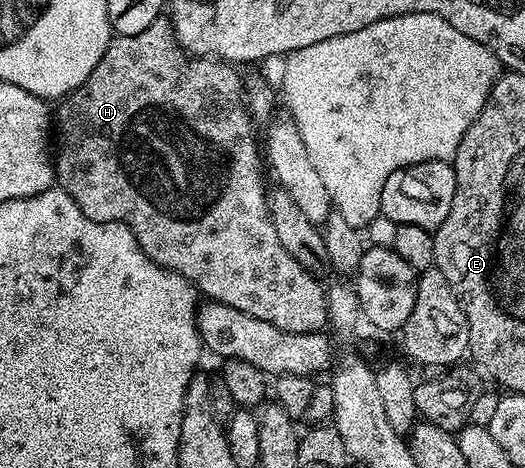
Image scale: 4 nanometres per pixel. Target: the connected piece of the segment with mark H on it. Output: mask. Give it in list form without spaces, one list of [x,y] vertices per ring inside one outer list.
[[[161,16],[161,17],[159,17],[159,18],[156,18],[156,19],[155,19],[155,20],[154,20],[154,24],[150,24],[150,28],[142,28],[142,32],[138,32],[138,33],[137,33],[137,34],[135,34],[135,35],[134,35],[134,36],[126,36],[126,35],[125,35],[125,34],[118,34],[118,35],[115,35],[115,37],[113,37],[113,40],[112,40],[112,42],[111,42],[111,43],[110,43],[110,44],[109,44],[109,45],[108,45],[108,47],[107,47],[107,48],[106,48],[106,52],[105,52],[105,53],[104,53],[104,55],[103,55],[103,56],[102,56],[102,60],[98,60],[98,64],[97,64],[97,65],[96,65],[96,67],[95,67],[95,68],[94,68],[94,72],[90,72],[90,76],[86,76],[86,80],[85,80],[85,81],[84,81],[84,82],[83,82],[83,84],[81,84],[81,85],[80,85],[80,86],[79,86],[79,88],[77,88],[77,89],[76,89],[76,91],[74,91],[74,93],[72,93],[72,94],[70,94],[70,95],[68,95],[68,97],[67,97],[67,98],[65,98],[65,99],[63,99],[63,101],[61,101],[61,102],[60,102],[60,103],[59,103],[59,105],[57,105],[57,106],[60,106],[60,107],[58,107],[58,108],[57,108],[57,110],[56,110],[56,107],[55,107],[55,110],[54,110],[54,178],[55,178],[55,181],[56,181],[56,182],[57,182],[57,183],[58,183],[58,186],[59,186],[59,189],[61,189],[61,190],[64,190],[64,191],[65,191],[65,192],[67,192],[67,193],[68,193],[68,195],[70,195],[70,196],[71,196],[71,198],[72,198],[72,199],[73,199],[73,200],[74,200],[74,204],[78,204],[78,208],[79,208],[79,209],[80,209],[80,210],[81,210],[81,212],[82,212],[82,213],[84,213],[84,214],[85,214],[85,215],[86,215],[86,216],[87,216],[87,218],[89,218],[89,219],[90,219],[90,220],[94,220],[94,221],[95,221],[95,222],[120,222],[120,223],[122,223],[122,224],[123,224],[123,226],[127,226],[127,228],[128,228],[128,230],[129,230],[129,232],[130,232],[130,233],[132,233],[132,234],[133,234],[133,236],[135,236],[135,238],[136,238],[136,239],[137,239],[137,240],[138,240],[138,244],[139,244],[139,245],[140,245],[140,247],[141,247],[141,248],[142,248],[142,252],[143,252],[143,253],[144,253],[144,254],[145,254],[145,255],[146,255],[146,256],[147,256],[147,257],[148,257],[148,258],[149,258],[149,259],[150,259],[150,260],[154,260],[154,261],[155,261],[155,262],[156,262],[156,263],[157,263],[157,264],[158,264],[158,265],[160,265],[160,266],[161,266],[161,267],[162,267],[162,268],[166,268],[166,269],[167,269],[167,270],[172,270],[172,271],[173,271],[173,272],[174,272],[174,273],[176,273],[176,274],[181,274],[181,276],[182,276],[182,277],[183,277],[183,278],[185,278],[185,279],[186,279],[186,280],[187,280],[187,282],[191,282],[191,283],[192,283],[192,285],[193,285],[193,286],[195,286],[195,287],[196,287],[196,289],[197,289],[197,291],[199,291],[199,293],[200,293],[200,294],[201,294],[201,295],[203,295],[203,297],[204,297],[204,298],[205,298],[205,299],[208,299],[208,300],[211,300],[211,301],[213,301],[213,302],[221,302],[221,303],[222,303],[222,304],[226,304],[226,305],[227,305],[227,306],[229,306],[229,307],[230,307],[230,308],[238,308],[238,312],[246,312],[246,316],[254,316],[254,317],[255,317],[255,318],[261,318],[261,319],[262,319],[262,320],[266,320],[266,324],[274,324],[274,328],[278,328],[278,329],[279,329],[279,330],[281,330],[281,331],[282,331],[282,332],[294,332],[294,333],[295,333],[295,334],[314,334],[314,333],[317,333],[317,332],[320,332],[320,331],[323,331],[323,330],[324,330],[324,329],[325,329],[325,327],[327,327],[327,326],[328,326],[328,325],[329,325],[329,320],[328,320],[328,300],[327,300],[327,297],[326,297],[326,290],[325,290],[325,287],[324,287],[324,286],[323,286],[323,285],[322,285],[322,286],[321,286],[321,287],[320,287],[320,281],[321,281],[321,279],[320,279],[320,278],[319,278],[319,277],[316,277],[316,276],[315,276],[315,275],[313,275],[313,274],[310,274],[310,273],[308,273],[308,272],[306,272],[306,270],[305,270],[305,269],[304,269],[304,268],[302,268],[302,266],[301,266],[301,265],[300,265],[300,264],[298,264],[298,262],[297,262],[297,261],[296,261],[296,260],[294,260],[294,256],[290,256],[290,252],[286,252],[286,248],[282,248],[282,243],[280,243],[280,242],[279,242],[279,241],[278,241],[278,235],[276,235],[276,233],[275,233],[275,232],[274,232],[274,224],[273,224],[273,223],[272,223],[272,221],[270,221],[270,220],[269,220],[269,218],[268,218],[268,206],[267,206],[267,203],[266,203],[266,190],[263,190],[263,188],[262,188],[262,186],[261,186],[261,184],[260,184],[260,168],[259,168],[259,166],[258,166],[258,165],[257,165],[257,163],[258,163],[258,162],[259,162],[259,160],[260,160],[260,163],[261,163],[261,160],[262,160],[262,152],[261,152],[261,149],[260,149],[260,152],[259,152],[259,150],[258,150],[258,149],[257,149],[257,148],[256,148],[256,134],[255,134],[255,132],[254,132],[254,131],[252,131],[252,125],[254,125],[254,119],[253,119],[253,117],[252,117],[252,115],[251,115],[251,114],[249,114],[249,113],[248,113],[248,107],[247,107],[247,105],[246,105],[246,102],[245,102],[245,98],[246,98],[246,94],[245,94],[245,91],[244,91],[244,90],[243,90],[243,89],[242,89],[242,82],[241,82],[241,86],[240,86],[240,78],[239,78],[239,76],[238,76],[238,75],[236,75],[236,70],[237,70],[237,67],[236,67],[236,66],[235,66],[235,65],[232,65],[232,64],[229,64],[229,63],[226,63],[226,62],[221,62],[221,61],[219,61],[219,60],[217,60],[217,59],[215,59],[215,58],[197,58],[197,57],[195,57],[195,56],[189,56],[189,55],[187,55],[187,54],[185,54],[185,53],[184,53],[184,51],[183,51],[183,50],[181,50],[181,49],[180,49],[180,46],[179,46],[179,44],[178,44],[178,43],[176,43],[176,36],[175,36],[175,34],[173,34],[173,32],[172,32],[172,23],[171,23],[171,21],[169,21],[169,19],[168,19],[168,18],[167,18],[167,17],[164,17],[164,16]]]

